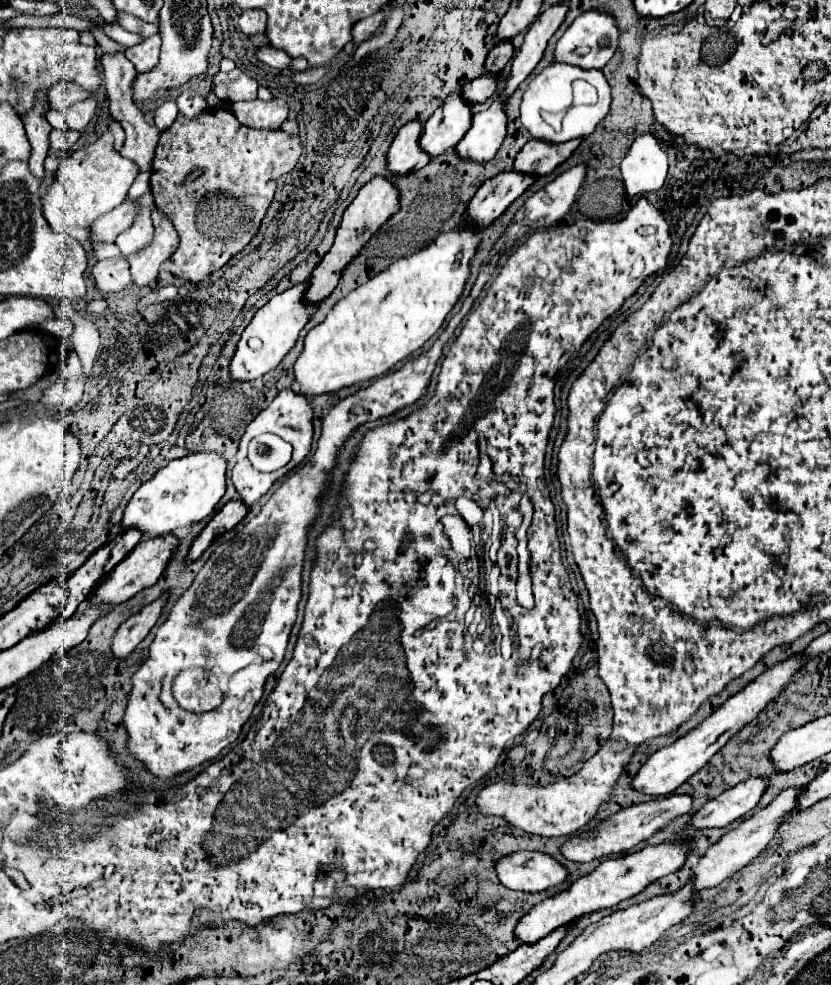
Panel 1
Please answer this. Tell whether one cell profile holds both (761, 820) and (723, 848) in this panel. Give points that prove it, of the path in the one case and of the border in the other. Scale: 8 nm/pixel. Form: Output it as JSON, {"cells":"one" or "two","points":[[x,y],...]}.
{"cells":"one","points":[[728,845]]}

